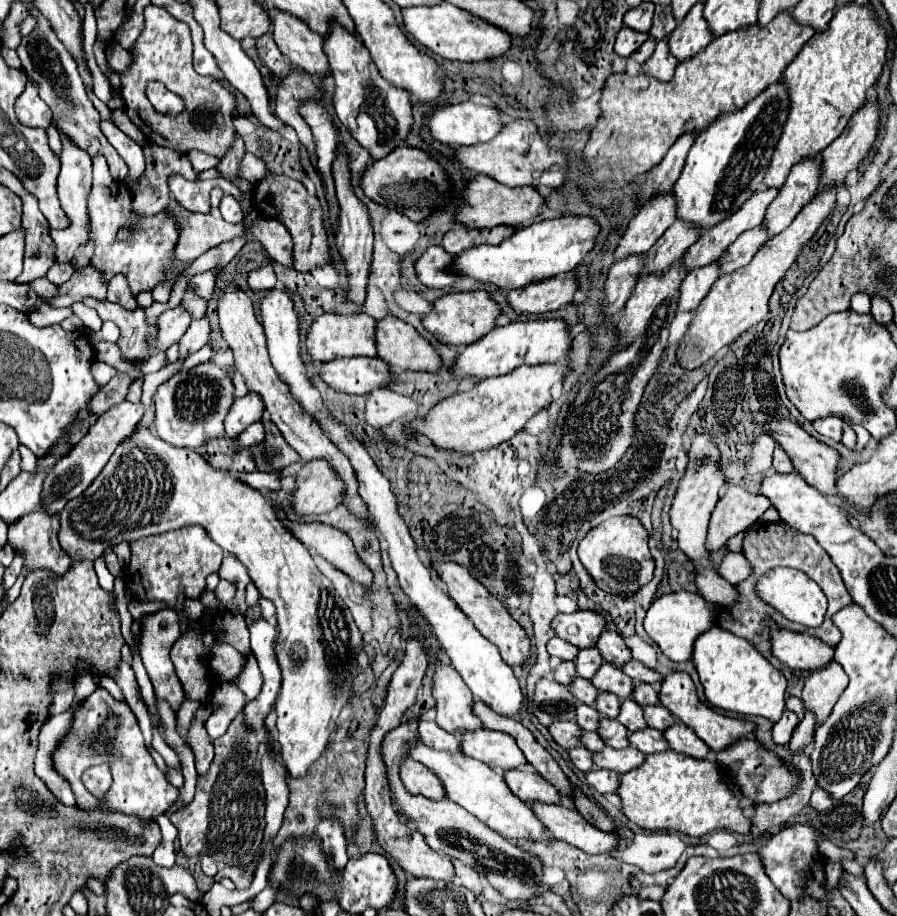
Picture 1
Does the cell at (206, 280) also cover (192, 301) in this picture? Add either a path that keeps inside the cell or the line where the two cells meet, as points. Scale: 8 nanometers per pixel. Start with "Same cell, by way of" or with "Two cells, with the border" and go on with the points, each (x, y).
Two cells, with the border (188, 286), (195, 286), (195, 289), (197, 289), (199, 295), (201, 295), (201, 297), (204, 297), (208, 302)

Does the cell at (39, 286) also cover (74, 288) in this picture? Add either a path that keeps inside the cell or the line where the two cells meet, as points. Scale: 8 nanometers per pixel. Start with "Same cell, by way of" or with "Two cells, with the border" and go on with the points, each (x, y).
Two cells, with the border (50, 303), (53, 299), (55, 299), (56, 296), (58, 296), (59, 287)

